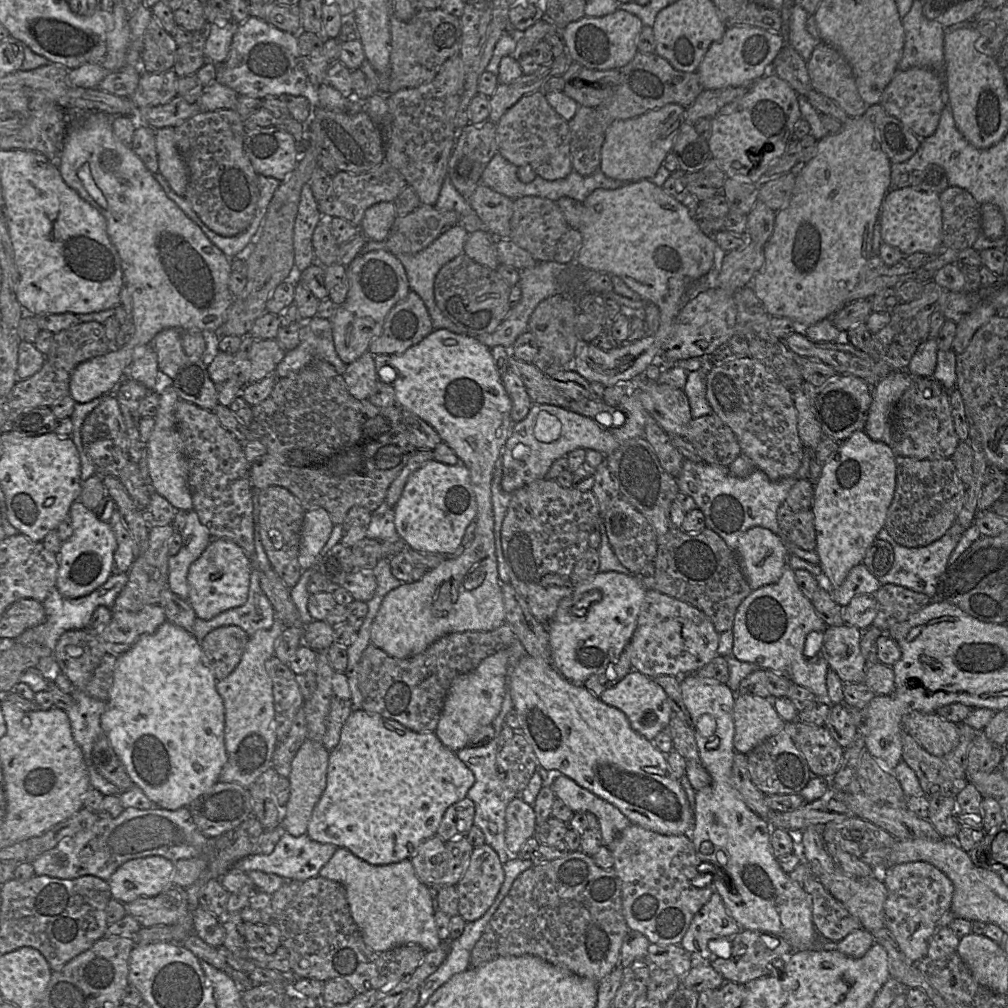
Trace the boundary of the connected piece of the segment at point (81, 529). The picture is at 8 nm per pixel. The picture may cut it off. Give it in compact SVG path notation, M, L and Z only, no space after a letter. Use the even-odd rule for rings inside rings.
M80 500L72 503L70 516L73 534L62 542L58 553L59 570L56 587L63 596L78 598L101 586L112 574L114 552L118 543L110 524L99 520L95 512Z

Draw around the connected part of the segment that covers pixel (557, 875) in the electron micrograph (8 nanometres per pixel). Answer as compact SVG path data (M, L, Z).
M581 850L572 851L552 861L533 865L515 879L472 949L470 965L478 967L498 957L529 954L598 984L619 965L620 950L628 932L621 881L614 868L603 869L590 855Z

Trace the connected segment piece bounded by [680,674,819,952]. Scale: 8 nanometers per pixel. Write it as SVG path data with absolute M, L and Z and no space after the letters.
M688 674L680 677L680 688L684 704L687 710L689 711L691 717L692 727L694 728L694 736L699 751L699 761L703 765L703 767L708 771L712 779L711 784L709 786L704 787L696 791L695 793L695 808L694 808L693 826L690 830L690 838L693 842L698 858L701 861L709 862L716 868L715 872L710 871L710 874L713 875L711 884L714 885L714 891L721 896L722 901L728 913L733 917L733 919L740 925L742 929L761 931L770 934L773 937L782 937L785 941L787 941L790 944L793 952L818 948L816 947L816 940L819 933L815 929L815 926L812 921L812 907L811 907L810 896L805 892L800 883L790 879L788 874L781 869L778 860L776 856L773 854L771 848L771 843L770 843L770 835L772 829L771 825L768 823L766 819L761 818L758 814L756 814L753 810L751 810L748 807L746 802L737 794L731 783L731 771L732 771L733 756L734 756L733 707L734 707L736 693L732 692L731 689L728 688L726 684L708 681L706 679L700 678L696 674Z

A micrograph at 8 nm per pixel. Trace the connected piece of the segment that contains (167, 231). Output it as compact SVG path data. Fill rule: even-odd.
M67 111L67 113L68 115L65 135L65 146L60 157L58 158L57 166L59 168L59 172L62 178L64 179L64 182L69 187L74 189L85 201L87 201L98 211L100 211L100 213L105 217L107 221L107 232L118 252L120 264L123 271L124 282L128 288L129 294L132 299L132 321L135 326L135 332L133 334L133 337L126 345L117 349L112 348L104 355L97 356L80 363L71 373L69 384L69 393L71 397L78 403L87 403L95 398L98 398L102 395L111 392L112 390L116 390L120 382L124 379L124 370L134 360L134 352L136 351L136 349L141 346L150 345L151 341L154 339L156 334L162 331L163 329L178 328L179 330L186 330L191 328L197 328L201 331L214 332L224 323L227 311L234 300L234 295L230 291L230 277L232 272L231 259L229 259L216 245L214 245L210 241L210 239L205 235L202 229L193 220L191 220L174 201L172 201L167 196L167 194L165 193L159 182L156 180L154 175L146 168L143 161L135 154L132 148L128 145L123 144L116 138L112 129L112 116L101 111ZM85 163L89 164L93 180L105 197L106 202L103 206L99 205L89 195L89 193L83 186L81 180L77 175L78 170Z

